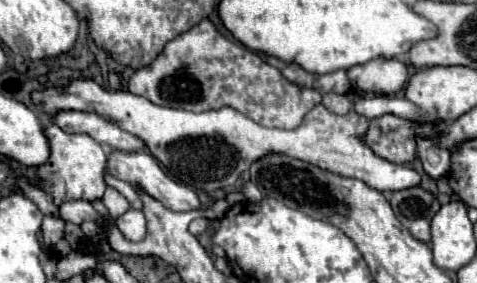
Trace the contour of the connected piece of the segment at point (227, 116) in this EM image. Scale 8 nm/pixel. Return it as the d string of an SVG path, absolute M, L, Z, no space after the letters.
M75 80L71 82L67 88L59 90L59 88L49 88L43 92L35 92L33 94L33 102L39 104L39 108L47 114L55 114L59 110L81 110L81 112L95 112L99 116L103 116L105 120L111 120L113 124L119 124L119 128L139 136L141 140L145 140L149 152L165 166L165 168L175 168L177 172L169 172L175 180L183 182L183 184L191 184L193 188L205 190L205 192L213 192L217 188L227 188L233 186L237 182L237 178L241 176L241 172L249 170L249 166L271 154L271 152L281 152L287 156L293 156L297 160L309 162L313 166L319 166L323 170L335 172L339 176L349 176L349 178L357 178L361 182L365 182L369 188L375 188L379 192L397 192L397 190L405 190L405 188L413 188L421 184L421 174L415 172L411 166L405 164L393 164L381 156L375 156L375 152L365 144L365 134L369 130L369 120L365 116L359 116L357 112L347 112L345 116L337 116L327 112L327 108L323 108L323 104L315 106L313 110L309 110L301 122L299 128L295 130L281 130L281 128L267 128L261 126L257 122L253 122L251 118L247 118L245 114L233 110L233 108L219 108L219 110L205 110L205 112L187 112L181 108L167 108L167 106L157 106L153 102L149 102L143 96L135 96L127 90L103 90L97 82L93 80Z

